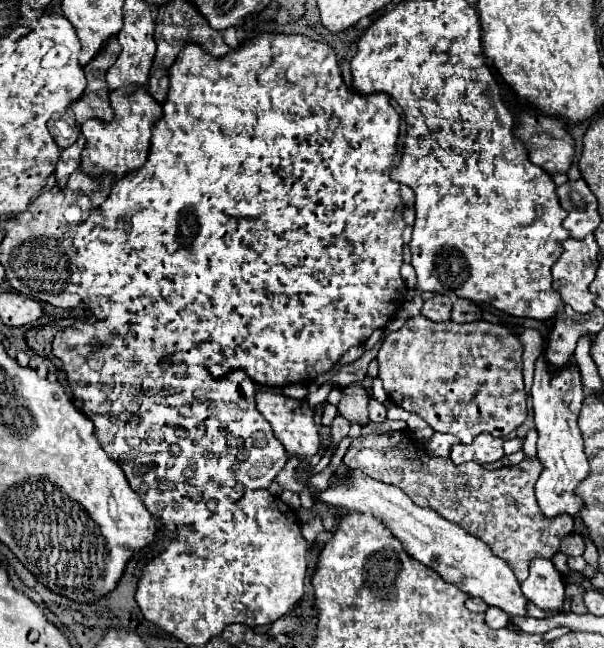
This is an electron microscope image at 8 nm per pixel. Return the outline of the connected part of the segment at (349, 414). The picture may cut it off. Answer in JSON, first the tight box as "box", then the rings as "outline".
{"box":[339,388,371,426],"outline":[[[345,388],[343,390],[343,398],[339,402],[339,414],[343,418],[347,418],[349,422],[355,422],[355,424],[361,424],[361,426],[367,426],[371,420],[369,420],[369,396],[363,388]]]}

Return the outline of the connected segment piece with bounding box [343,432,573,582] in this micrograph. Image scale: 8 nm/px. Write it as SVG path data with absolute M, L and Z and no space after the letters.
M375 432L365 438L355 438L343 462L351 470L363 470L379 482L403 488L415 504L437 510L445 520L455 522L471 532L471 536L483 540L495 556L511 566L519 582L527 578L529 562L535 556L551 558L559 552L561 538L573 532L571 516L561 514L547 520L537 506L533 492L541 474L541 462L537 458L497 470L485 470L475 462L455 466L449 458L429 456L425 446L421 442L417 446L407 432Z

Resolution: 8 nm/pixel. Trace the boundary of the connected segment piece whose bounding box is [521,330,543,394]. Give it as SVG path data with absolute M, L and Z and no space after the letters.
M525 330L521 334L521 340L525 346L525 350L523 350L523 382L525 382L525 388L529 394L531 384L533 384L533 366L535 366L535 360L543 352L543 338L541 338L539 330Z

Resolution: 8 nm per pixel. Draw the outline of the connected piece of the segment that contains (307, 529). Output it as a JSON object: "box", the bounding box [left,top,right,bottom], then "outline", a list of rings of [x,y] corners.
{"box":[301,518,323,544],"outline":[[[313,518],[313,520],[309,520],[307,524],[303,524],[303,528],[301,528],[301,534],[303,534],[303,538],[305,538],[307,544],[315,544],[315,540],[317,540],[317,536],[319,536],[321,532],[323,532],[321,518]]]}

